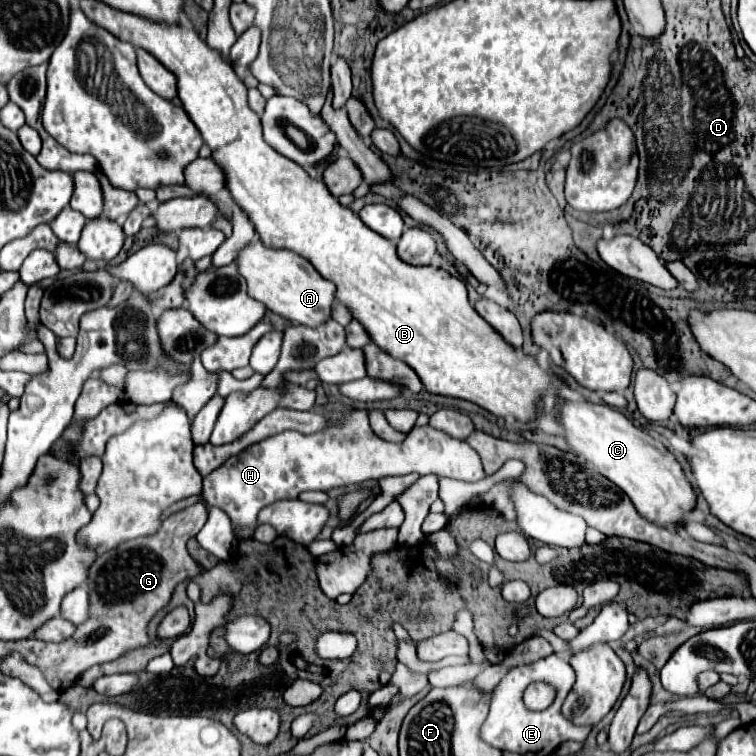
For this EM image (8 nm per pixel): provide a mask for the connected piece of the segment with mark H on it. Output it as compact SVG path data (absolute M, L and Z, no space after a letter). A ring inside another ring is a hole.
M325 411L323 417L327 421L323 431L311 435L283 431L229 457L221 467L203 479L205 503L223 509L231 517L235 529L253 529L257 527L257 515L263 507L281 499L297 499L303 491L331 491L337 487L361 485L369 479L409 473L437 473L441 477L467 483L487 477L479 455L465 441L453 439L429 425L411 429L403 443L391 443L379 439L371 431L367 411Z

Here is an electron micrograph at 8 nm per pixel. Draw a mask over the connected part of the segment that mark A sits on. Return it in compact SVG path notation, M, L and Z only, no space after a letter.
M253 239L235 255L237 271L247 281L249 297L263 303L269 311L289 319L297 325L315 327L329 321L329 309L335 301L335 285L323 279L307 259L293 255L287 249L273 249L263 245L259 239Z

